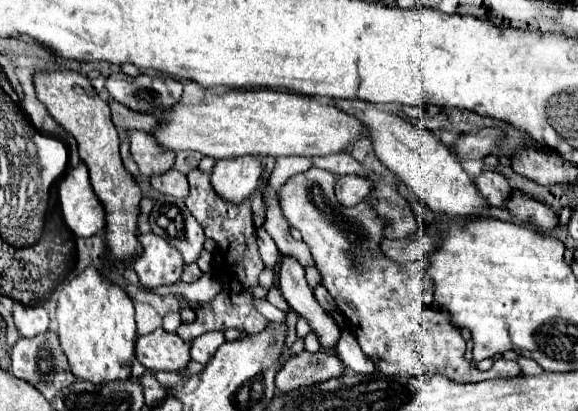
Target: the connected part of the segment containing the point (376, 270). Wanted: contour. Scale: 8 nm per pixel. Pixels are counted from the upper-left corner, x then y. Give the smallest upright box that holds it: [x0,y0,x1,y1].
[278,167,520,385]

